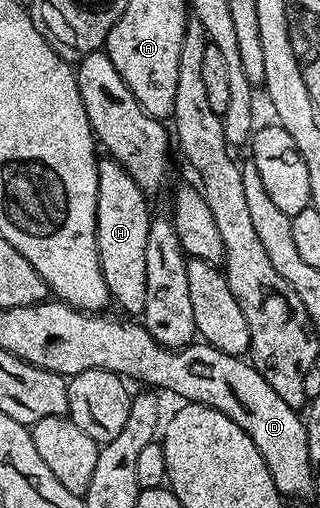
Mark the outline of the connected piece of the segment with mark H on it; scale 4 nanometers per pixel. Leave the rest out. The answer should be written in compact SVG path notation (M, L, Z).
M110 156L104 157L99 165L97 184L97 214L95 235L97 252L101 260L101 272L111 293L112 303L120 306L127 316L142 315L145 308L145 250L149 236L152 212L147 211L148 195L140 189L127 172Z

